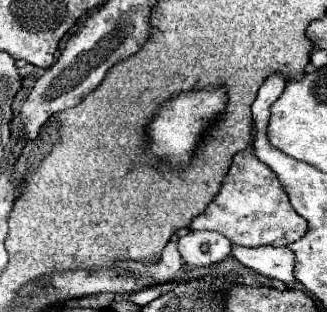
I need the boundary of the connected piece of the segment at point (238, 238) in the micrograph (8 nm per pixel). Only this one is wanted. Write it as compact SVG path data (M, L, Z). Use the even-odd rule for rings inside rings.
M249 146L233 156L233 164L223 180L221 192L203 214L191 220L189 228L219 232L239 246L289 246L307 232L307 220L291 206L287 192L277 180L277 174L267 168L267 164L255 156L253 146Z

